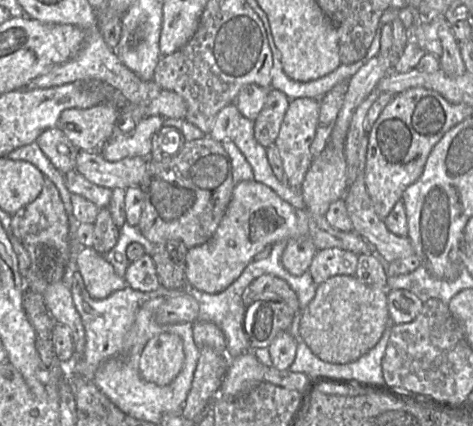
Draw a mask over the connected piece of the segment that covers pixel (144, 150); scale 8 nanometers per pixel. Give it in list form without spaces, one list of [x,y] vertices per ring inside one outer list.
[[[158,115],[141,119],[130,132],[122,132],[118,121],[111,138],[101,148],[103,158],[110,162],[124,158],[150,158],[152,136],[161,130],[164,118]]]

